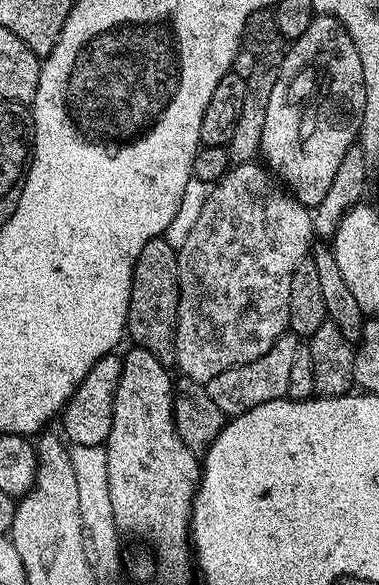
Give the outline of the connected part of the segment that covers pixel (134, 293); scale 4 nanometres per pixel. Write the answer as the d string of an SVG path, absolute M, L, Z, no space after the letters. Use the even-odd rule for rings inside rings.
M154 238L139 250L137 264L133 268L131 298L129 299L129 323L127 336L136 347L155 354L159 362L166 366L176 365L177 351L177 307L179 290L177 289L177 249L171 247L164 238Z

